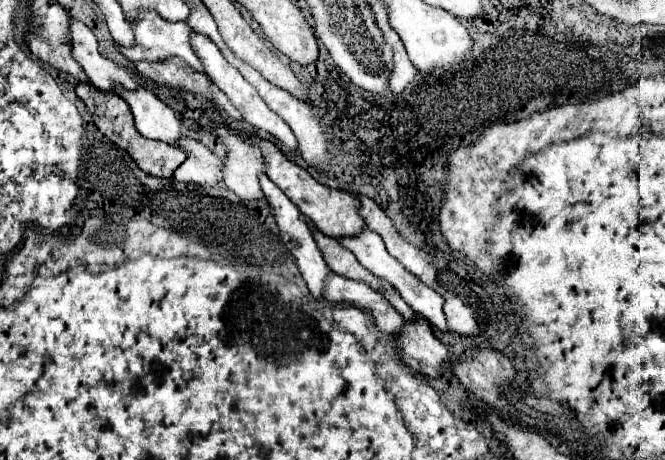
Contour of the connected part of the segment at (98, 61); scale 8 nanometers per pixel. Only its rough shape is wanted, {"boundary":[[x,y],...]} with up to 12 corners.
{"boundary":[[71,20],[73,58],[101,92],[137,90],[133,76],[103,58],[95,34]]}

